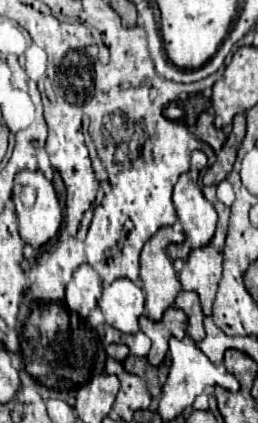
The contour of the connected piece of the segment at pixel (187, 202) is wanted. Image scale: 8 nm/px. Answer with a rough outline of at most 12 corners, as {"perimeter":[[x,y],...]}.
{"perimeter":[[202,151],[174,185],[174,209],[186,241],[166,249],[170,259],[206,247],[218,223],[214,205],[202,195]]}

